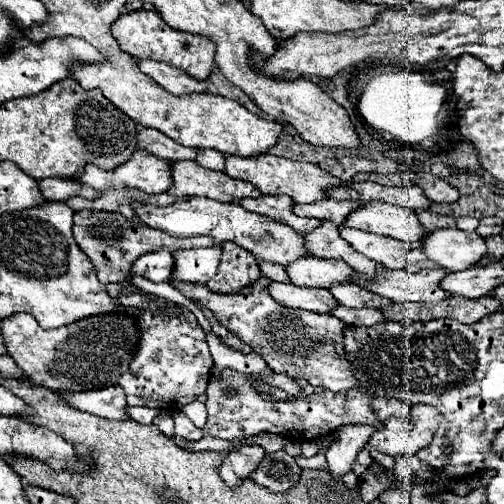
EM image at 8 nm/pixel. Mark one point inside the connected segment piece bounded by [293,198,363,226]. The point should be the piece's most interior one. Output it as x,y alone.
337,212

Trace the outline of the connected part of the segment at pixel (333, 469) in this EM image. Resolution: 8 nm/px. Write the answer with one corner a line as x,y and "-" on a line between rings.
347,424
335,430
333,444
325,452
329,474
333,478
341,478
345,472
351,470
357,452
369,442
373,432
375,426
363,426
363,424

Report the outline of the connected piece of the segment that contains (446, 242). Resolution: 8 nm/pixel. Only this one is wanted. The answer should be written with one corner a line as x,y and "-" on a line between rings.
459,228
431,232
423,246
425,254
433,262
451,272
471,268
487,254
485,238
481,238
477,232
463,232

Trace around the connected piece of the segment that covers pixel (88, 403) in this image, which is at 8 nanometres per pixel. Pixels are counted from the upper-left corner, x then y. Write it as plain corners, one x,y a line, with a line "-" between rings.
107,386
101,390
87,390
87,392
61,392
61,400
71,408
101,418
129,420
125,392
119,386

